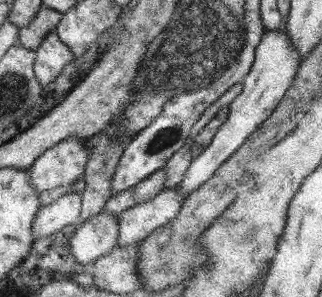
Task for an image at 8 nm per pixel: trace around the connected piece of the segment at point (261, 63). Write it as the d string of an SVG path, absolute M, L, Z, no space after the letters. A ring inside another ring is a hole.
M266 28L260 43L256 45L252 67L242 81L243 89L240 95L230 103L228 117L217 129L212 142L198 157L190 162L184 178L180 180L180 184L176 187L178 193L189 196L192 191L196 191L271 116L271 113L276 109L276 105L279 104L288 88L291 87L298 73L300 63L302 63L300 53L292 45L288 33L282 31L282 29L270 30Z

